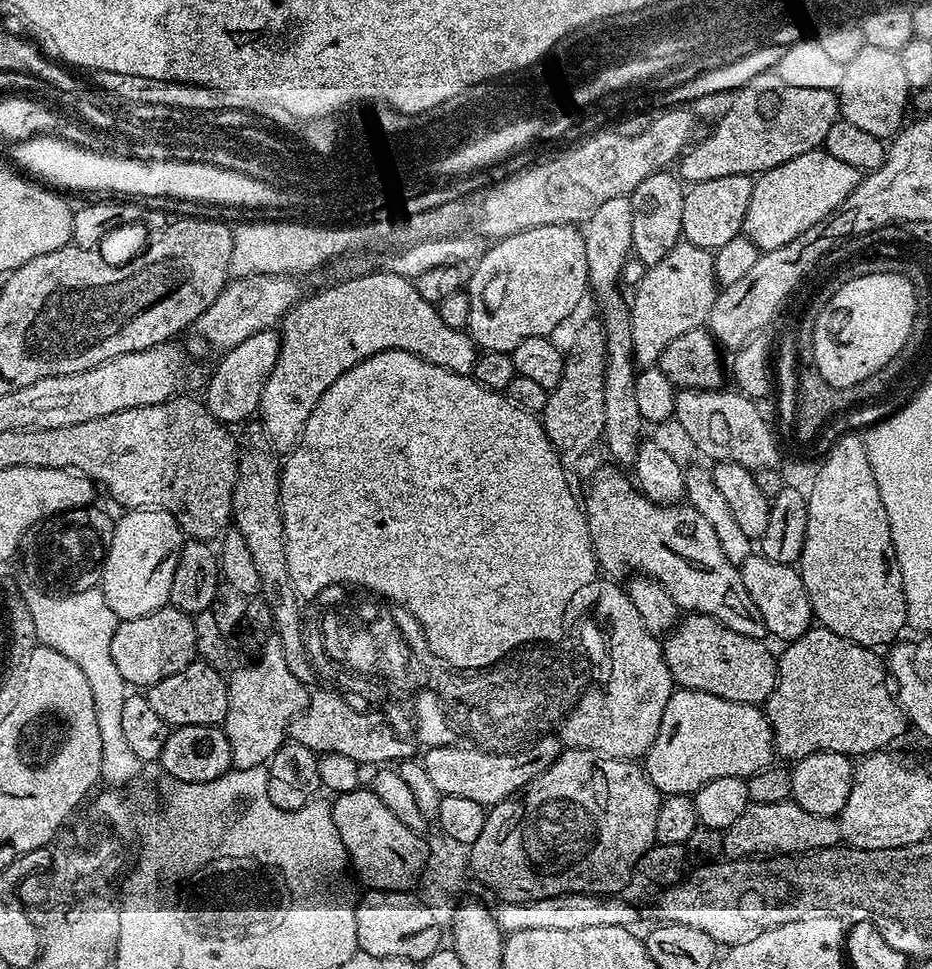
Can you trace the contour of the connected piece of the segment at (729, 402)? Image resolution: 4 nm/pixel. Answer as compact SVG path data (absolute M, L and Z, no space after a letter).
M679 389L675 396L674 420L682 424L692 439L697 453L712 459L715 463L732 461L746 466L753 472L764 468L778 468L780 450L777 435L766 422L757 404L743 393L726 389Z

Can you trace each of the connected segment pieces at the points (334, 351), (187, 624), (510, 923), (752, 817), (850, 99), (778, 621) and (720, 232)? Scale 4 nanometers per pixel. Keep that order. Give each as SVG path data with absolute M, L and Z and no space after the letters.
M383 270L372 272L369 276L356 276L353 280L344 280L341 284L334 285L333 288L324 288L321 292L314 293L313 296L305 295L299 304L293 306L291 310L285 314L279 333L280 349L278 350L278 362L274 362L274 370L270 373L270 378L266 382L266 390L262 390L260 411L258 413L259 423L263 424L273 448L277 450L295 449L296 441L299 440L300 434L306 426L306 418L310 418L310 414L314 410L318 398L322 398L322 394L326 394L326 390L330 390L330 386L334 386L334 382L338 382L338 378L342 378L342 374L346 374L346 370L350 370L358 362L362 362L374 354L385 352L386 350L394 350L395 348L398 350L406 350L410 354L418 354L422 358L426 358L426 362L434 362L454 374L462 374L463 376L472 375L472 367L476 364L478 355L476 344L471 336L468 335L467 331L462 328L455 328L454 326L446 326L440 317L439 307L430 302L426 302L426 298L422 298L422 294L418 294L418 290L413 281L402 278L393 272L385 272Z
M165 606L142 618L119 621L110 642L110 658L114 658L114 666L118 666L118 674L122 674L125 684L137 684L140 690L151 688L162 682L162 678L170 678L170 674L186 670L186 666L197 659L192 616Z
M567 892L566 894L558 894L554 898L538 898L531 900L525 904L509 904L507 902L497 903L497 908L494 908L494 919L496 927L504 934L510 932L517 932L518 930L590 930L590 926L622 926L623 928L632 928L636 920L636 908L632 904L627 904L626 901L620 900L624 898L617 898L615 895L610 896L595 896L594 894L582 894L581 892Z
M791 799L777 804L749 803L748 809L738 814L738 818L734 818L729 828L723 829L723 833L724 856L730 860L820 852L824 848L837 847L842 840L837 817L810 814L810 810L802 810L802 806L798 806Z
M865 44L856 58L845 65L842 82L836 91L841 119L861 127L866 134L873 134L874 137L888 140L903 125L902 118L912 89L906 81L906 74L903 72L897 51Z
M753 554L746 558L744 564L739 565L739 569L742 586L746 586L746 590L752 599L752 604L758 606L758 614L762 614L762 622L769 637L777 636L780 642L791 642L813 627L814 613L812 603L806 594L806 586L802 582L799 571L793 565L770 562L764 556Z
M751 175L710 178L709 181L693 183L684 193L682 202L682 236L687 243L715 250L726 246L730 238L741 235L746 218L746 210L750 206L750 194L754 180Z

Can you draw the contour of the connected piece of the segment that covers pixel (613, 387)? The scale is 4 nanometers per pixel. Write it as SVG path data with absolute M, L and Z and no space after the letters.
M628 196L610 198L607 202L602 202L594 214L584 221L582 231L584 234L584 249L586 250L586 266L588 267L588 286L591 295L596 295L596 300L600 303L599 319L604 325L606 334L606 366L604 367L604 434L602 437L603 447L608 447L608 452L620 464L635 465L636 449L642 443L640 427L645 427L645 420L642 414L638 414L638 405L634 398L634 382L636 381L637 367L632 359L632 339L630 338L630 307L626 296L620 293L621 272L623 264L633 255L632 235L630 234L630 222L632 221L632 207L628 201Z

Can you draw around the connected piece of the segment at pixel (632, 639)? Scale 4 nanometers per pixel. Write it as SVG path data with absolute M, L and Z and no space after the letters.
M626 602L626 622L620 620L620 628L624 624L624 634L618 630L616 636L616 650L614 650L614 674L612 674L609 691L606 692L606 700L602 702L604 708L586 708L586 704L580 706L580 710L572 716L566 728L566 737L571 744L580 744L580 749L589 749L591 752L602 756L614 757L616 760L639 761L647 756L654 738L658 734L658 726L662 722L662 710L666 710L666 702L670 702L674 691L674 681L670 670L664 661L664 650L657 633L646 630L642 623L634 602Z

